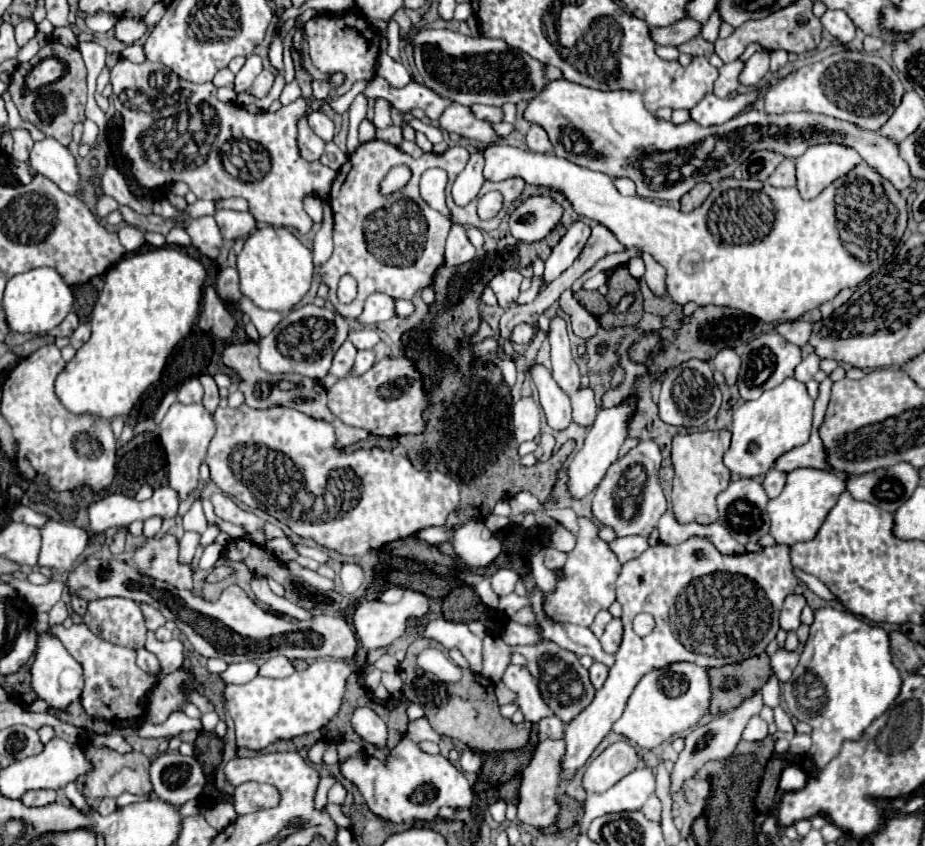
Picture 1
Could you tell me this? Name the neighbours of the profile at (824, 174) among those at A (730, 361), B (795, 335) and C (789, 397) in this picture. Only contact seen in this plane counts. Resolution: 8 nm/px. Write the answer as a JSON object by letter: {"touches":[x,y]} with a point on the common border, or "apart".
{"A":"apart","B":"apart","C":"apart"}

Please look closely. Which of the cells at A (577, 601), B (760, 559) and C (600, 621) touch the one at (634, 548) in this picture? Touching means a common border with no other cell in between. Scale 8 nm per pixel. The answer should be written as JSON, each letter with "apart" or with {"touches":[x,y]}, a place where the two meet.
{"A":{"touches":[614,553]},"B":{"touches":[636,557]},"C":"apart"}

